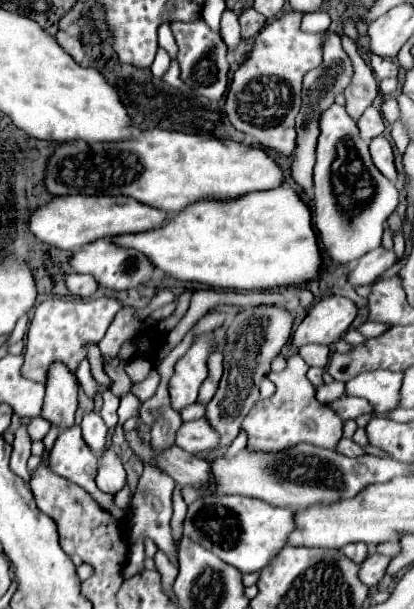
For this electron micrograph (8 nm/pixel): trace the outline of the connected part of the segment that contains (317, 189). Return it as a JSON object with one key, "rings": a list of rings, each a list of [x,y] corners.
{"rings":[[[330,106],[320,116],[320,136],[316,146],[316,168],[314,168],[314,224],[326,256],[332,264],[350,264],[364,254],[382,246],[384,222],[398,206],[398,190],[388,178],[384,178],[370,160],[368,144],[360,138],[358,126],[348,116],[346,108]]]}

